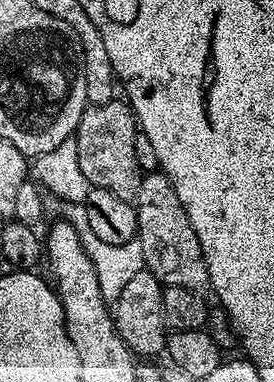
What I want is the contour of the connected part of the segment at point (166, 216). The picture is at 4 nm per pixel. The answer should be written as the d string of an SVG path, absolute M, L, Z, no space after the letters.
M159 171L143 174L134 204L136 237L142 245L144 268L152 272L165 286L177 285L203 294L209 284L202 243L198 243L198 235L194 227L190 227L186 207L182 207L182 199L178 199L178 191L174 191L168 176Z

